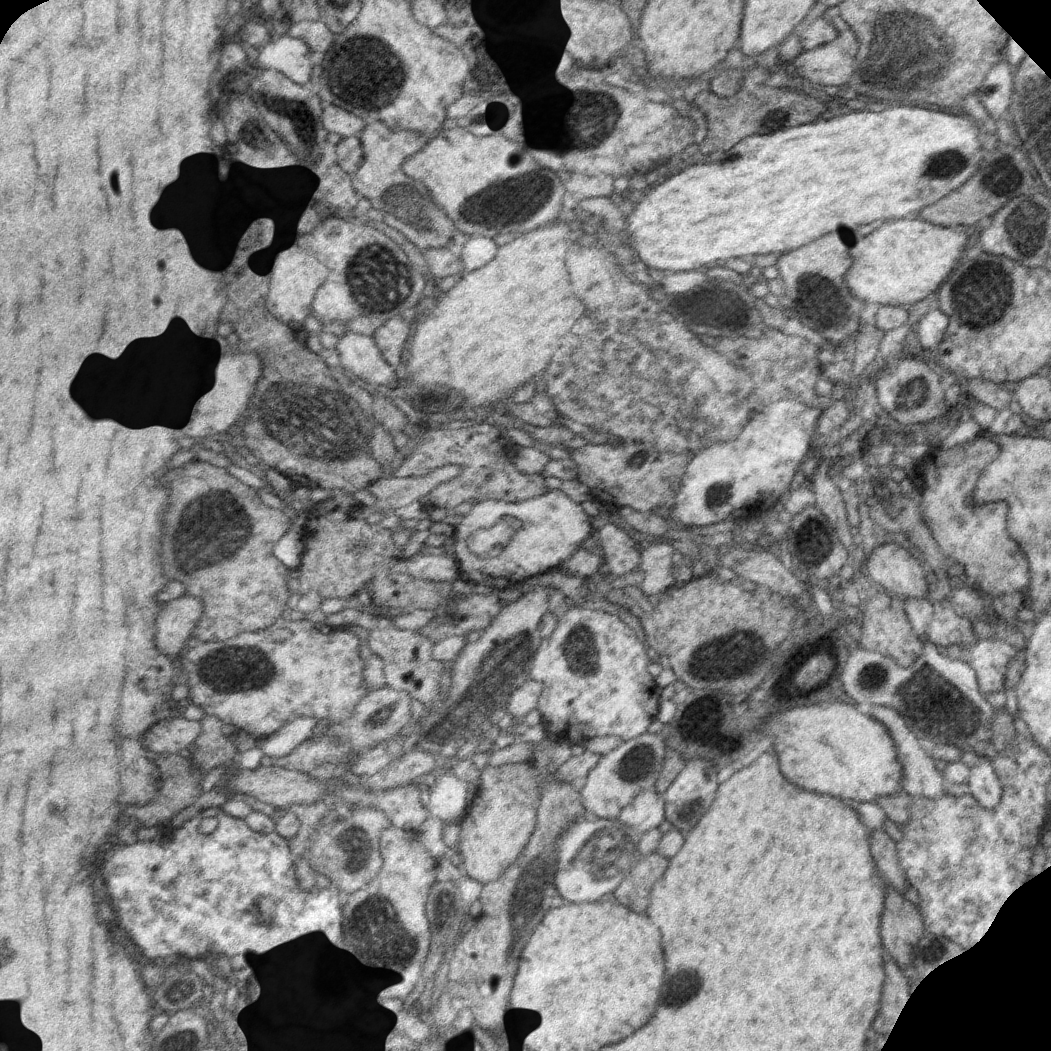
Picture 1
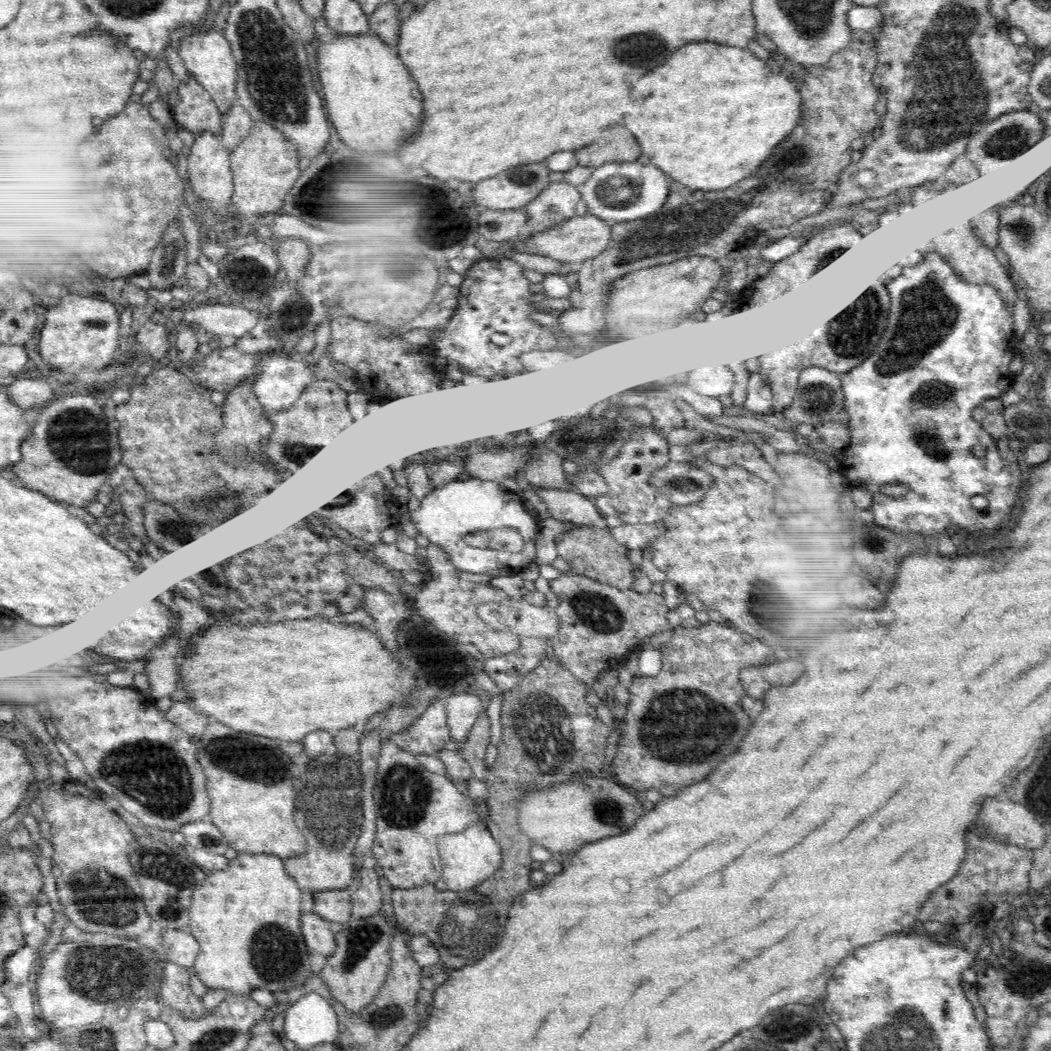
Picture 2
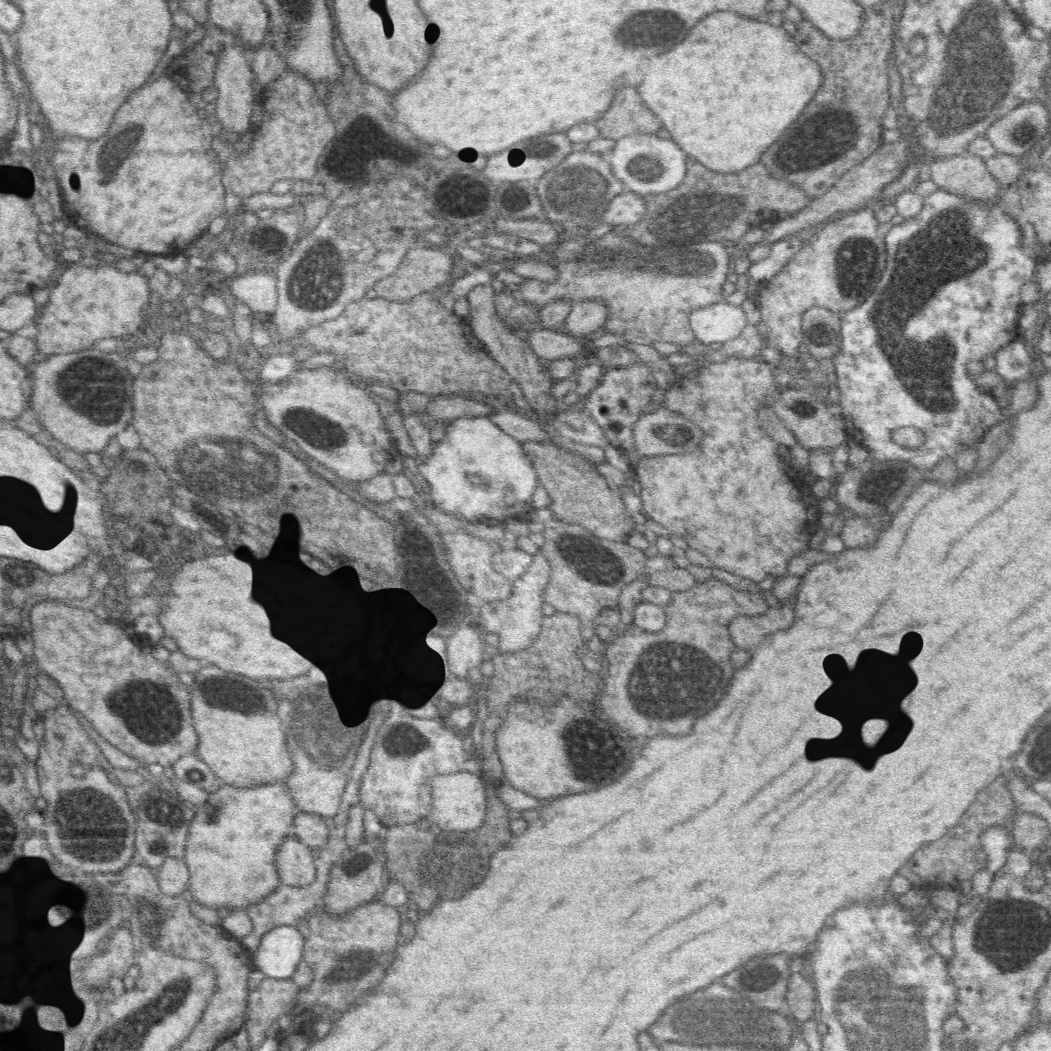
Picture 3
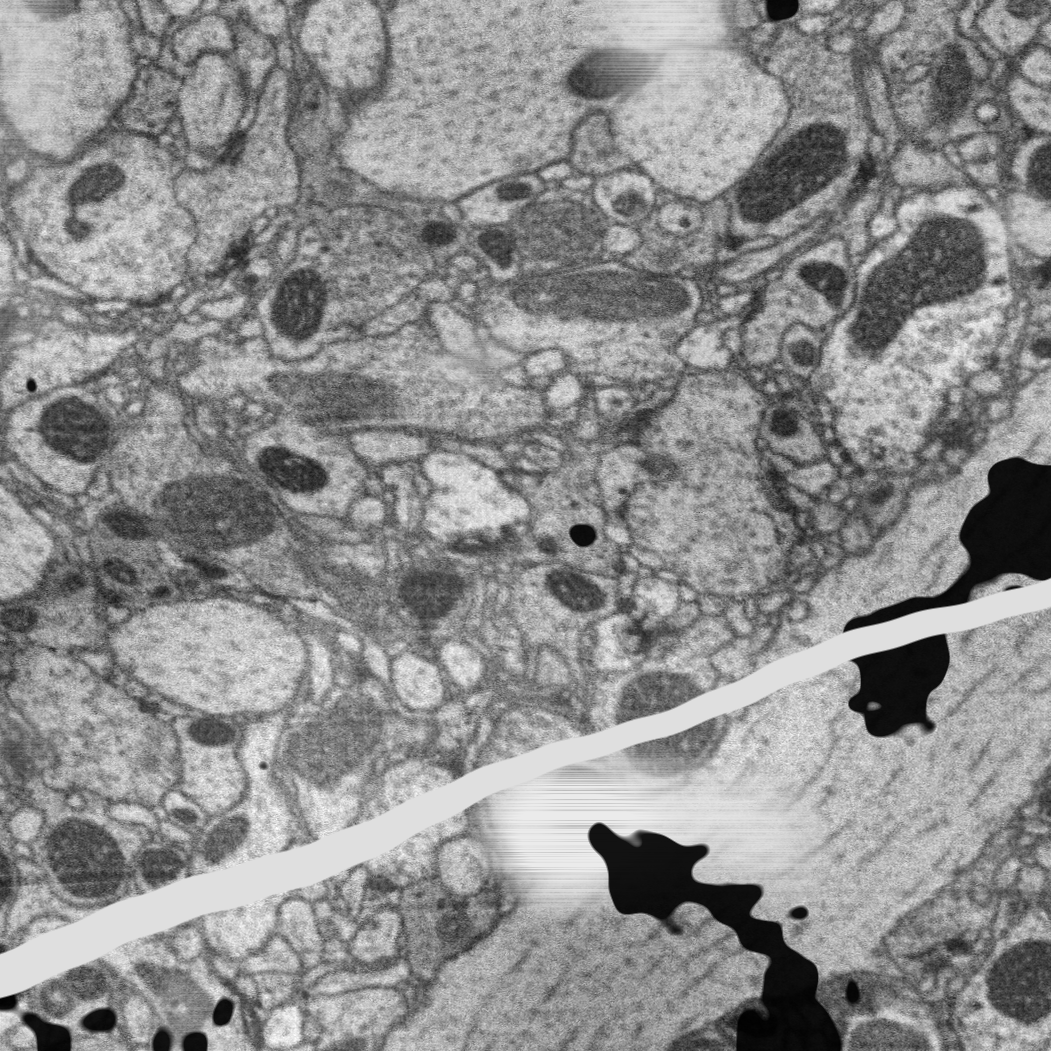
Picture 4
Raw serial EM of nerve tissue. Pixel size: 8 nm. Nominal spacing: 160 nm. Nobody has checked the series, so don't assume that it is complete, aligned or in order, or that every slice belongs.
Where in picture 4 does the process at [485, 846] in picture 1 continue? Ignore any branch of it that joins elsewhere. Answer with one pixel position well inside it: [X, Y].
[611, 320]

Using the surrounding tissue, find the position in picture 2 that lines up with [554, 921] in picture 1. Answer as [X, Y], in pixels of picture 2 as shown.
[702, 179]

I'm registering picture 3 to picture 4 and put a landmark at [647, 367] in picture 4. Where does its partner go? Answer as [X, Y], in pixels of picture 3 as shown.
[664, 339]

